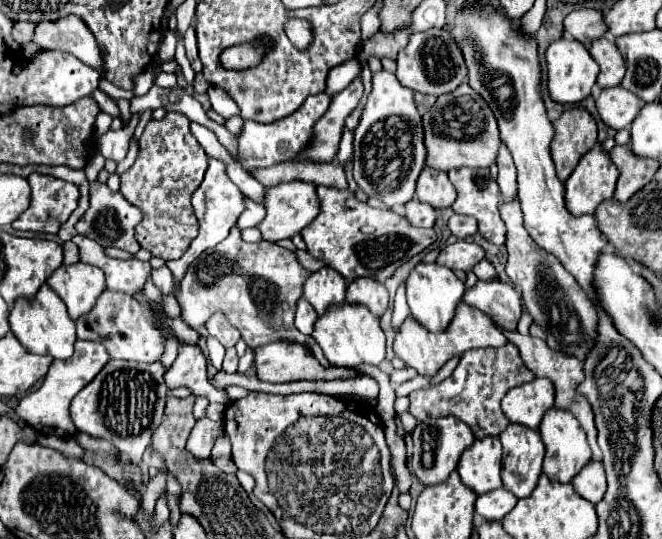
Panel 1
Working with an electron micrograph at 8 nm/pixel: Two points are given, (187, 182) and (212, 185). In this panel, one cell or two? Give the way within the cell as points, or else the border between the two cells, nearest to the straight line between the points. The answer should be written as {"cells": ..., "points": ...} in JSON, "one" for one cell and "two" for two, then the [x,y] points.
{"cells":"two","points":[[168,260],[180,259],[198,235],[199,224],[194,212],[192,196],[203,182],[205,173],[209,168],[209,158]]}

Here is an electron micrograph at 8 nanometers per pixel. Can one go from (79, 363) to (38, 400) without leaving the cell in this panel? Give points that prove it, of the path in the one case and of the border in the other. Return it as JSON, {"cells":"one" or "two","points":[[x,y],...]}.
{"cells":"one","points":[[54,376]]}

